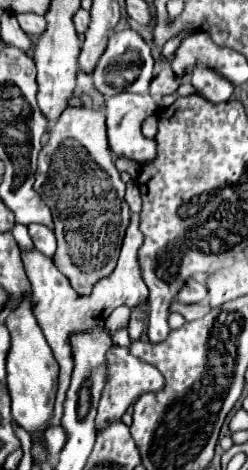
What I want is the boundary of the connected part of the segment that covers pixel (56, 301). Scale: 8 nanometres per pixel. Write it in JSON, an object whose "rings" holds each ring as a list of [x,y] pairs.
{"rings":[[[132,213],[130,217],[130,225],[128,225],[128,231],[124,235],[124,243],[122,243],[122,249],[120,249],[120,257],[118,257],[118,265],[116,269],[112,271],[112,275],[108,279],[102,279],[94,285],[94,291],[92,295],[88,297],[78,297],[76,291],[70,287],[68,279],[54,267],[52,259],[48,259],[46,255],[40,255],[40,251],[36,251],[34,247],[32,249],[24,249],[22,251],[22,261],[24,261],[24,267],[26,267],[26,275],[32,283],[32,291],[34,291],[34,305],[32,305],[32,311],[48,339],[48,345],[52,347],[56,359],[58,359],[58,365],[60,365],[60,373],[58,373],[58,391],[56,391],[56,403],[54,403],[54,413],[52,413],[52,419],[50,419],[50,427],[52,425],[58,425],[60,423],[60,417],[62,417],[62,403],[64,403],[64,395],[66,395],[66,389],[70,385],[70,373],[74,369],[74,363],[72,363],[72,347],[68,343],[68,339],[76,333],[76,331],[90,331],[92,327],[100,325],[106,321],[106,317],[118,309],[120,305],[126,305],[128,309],[136,309],[140,305],[146,305],[148,303],[148,287],[144,285],[142,277],[140,277],[140,267],[138,267],[138,261],[136,261],[136,251],[138,247],[142,245],[142,239],[144,235],[140,233],[138,229],[138,215]]]}

